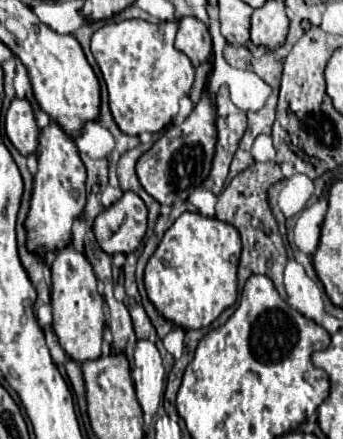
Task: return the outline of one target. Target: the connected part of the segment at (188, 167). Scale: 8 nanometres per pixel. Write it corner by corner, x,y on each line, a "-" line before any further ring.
209,81
205,83
203,97
191,111
191,115
175,125
169,127
157,143
141,155
137,161
137,175
145,191
155,197
161,205
173,205
177,201
187,201
187,197
207,181
211,173
211,163
215,157
215,145
217,145
217,107
209,91

